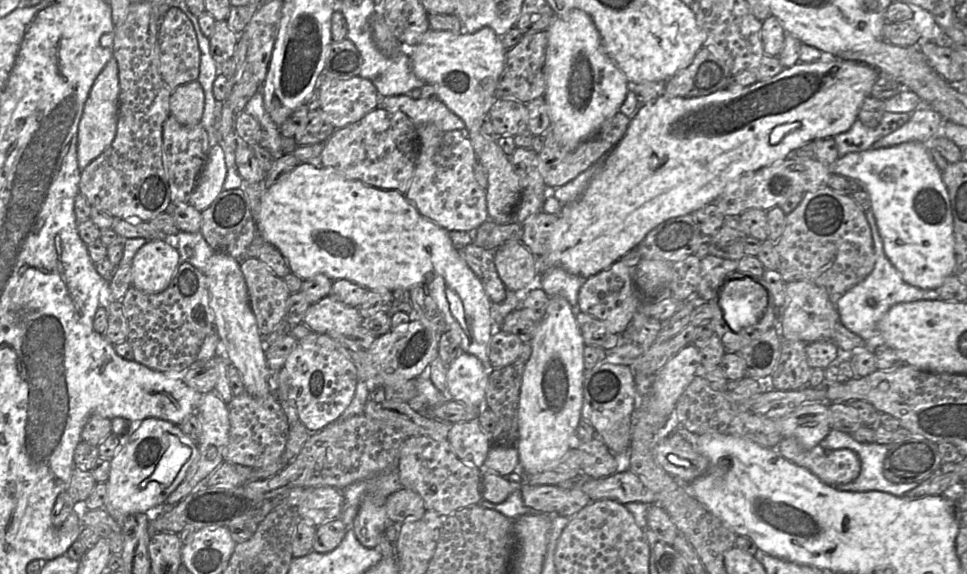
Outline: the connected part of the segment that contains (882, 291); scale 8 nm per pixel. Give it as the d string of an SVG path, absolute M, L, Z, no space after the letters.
M871 209L865 212L865 217L871 229L873 248L875 253L875 265L872 272L859 284L843 293L840 297L832 297L839 314L841 323L851 332L864 339L867 347L873 350L875 343L883 343L878 331L880 320L886 312L895 304L913 302L918 300L938 300L939 294L933 289L920 289L906 283L896 268L887 258L881 236L879 234L875 217Z

